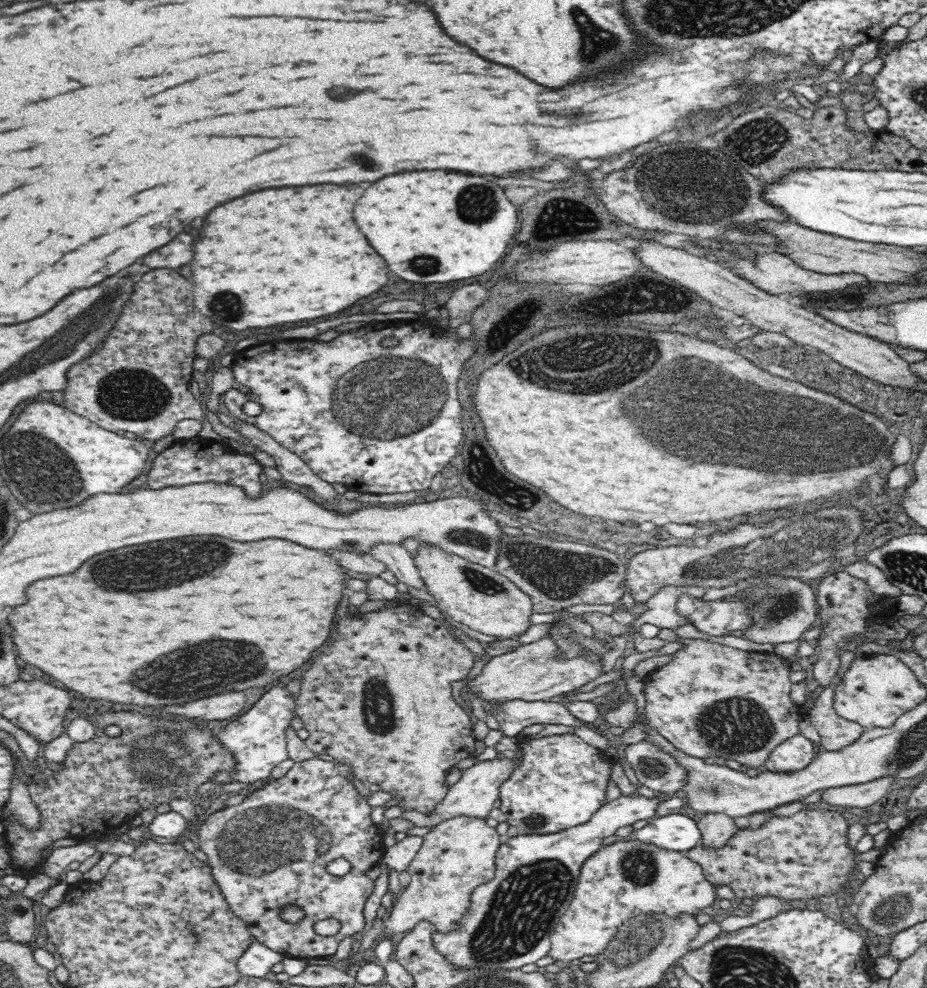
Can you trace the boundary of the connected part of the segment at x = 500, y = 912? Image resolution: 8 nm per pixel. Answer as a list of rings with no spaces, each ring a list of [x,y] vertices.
[[[656,793],[653,798],[642,795],[626,797],[620,795],[617,799],[606,802],[602,808],[586,824],[568,828],[554,834],[523,835],[520,833],[514,837],[504,837],[496,851],[494,878],[480,884],[480,888],[472,892],[470,906],[462,917],[459,929],[450,932],[440,932],[434,929],[432,942],[436,951],[448,959],[448,963],[455,968],[467,968],[468,970],[516,970],[526,964],[536,963],[541,958],[548,956],[552,950],[550,936],[553,928],[556,928],[560,917],[571,903],[575,895],[577,880],[580,876],[582,865],[592,854],[598,852],[602,846],[602,840],[612,836],[619,828],[633,825],[641,820],[656,818],[656,809],[660,802],[669,796]]]

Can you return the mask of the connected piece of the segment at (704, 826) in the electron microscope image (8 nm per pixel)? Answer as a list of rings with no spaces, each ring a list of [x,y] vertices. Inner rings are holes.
[[[706,814],[697,817],[701,844],[708,848],[722,848],[738,831],[734,819],[724,814]]]

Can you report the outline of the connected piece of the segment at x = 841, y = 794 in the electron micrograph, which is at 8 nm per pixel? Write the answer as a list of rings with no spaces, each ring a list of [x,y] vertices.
[[[892,776],[876,778],[864,784],[850,784],[827,788],[822,792],[821,800],[830,806],[844,808],[866,809],[878,802],[890,789],[889,786],[896,779]]]

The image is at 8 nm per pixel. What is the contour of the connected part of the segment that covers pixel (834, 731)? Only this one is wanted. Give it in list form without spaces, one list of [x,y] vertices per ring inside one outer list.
[[[846,650],[840,656],[840,665],[836,677],[833,678],[833,684],[829,688],[817,691],[814,697],[816,702],[807,716],[812,722],[812,726],[818,730],[820,739],[822,739],[821,745],[826,751],[842,750],[842,748],[854,744],[864,734],[864,728],[860,724],[836,715],[834,709],[836,686],[840,684],[842,674],[848,670],[854,659],[854,650]]]

